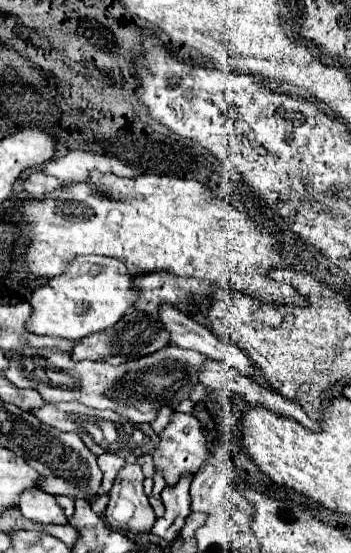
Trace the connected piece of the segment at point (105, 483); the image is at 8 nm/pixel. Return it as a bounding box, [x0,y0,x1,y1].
[97,452,126,494]

